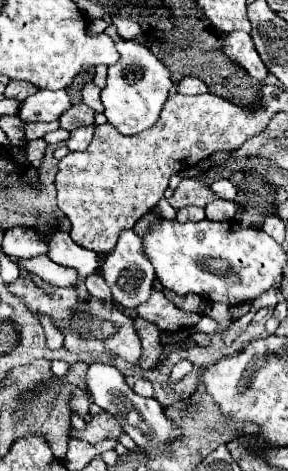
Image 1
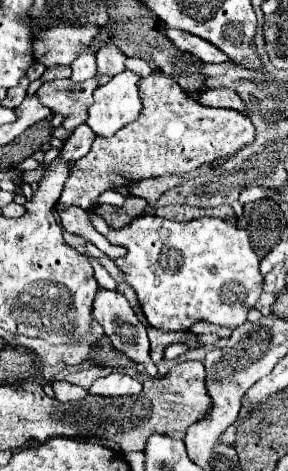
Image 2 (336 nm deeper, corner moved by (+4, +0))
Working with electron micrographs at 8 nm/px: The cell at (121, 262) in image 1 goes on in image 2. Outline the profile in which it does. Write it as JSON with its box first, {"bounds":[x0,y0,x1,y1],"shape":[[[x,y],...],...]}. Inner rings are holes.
{"bounds":[94,288,156,376],"shape":[[[102,288],[98,294],[96,294],[96,300],[94,300],[94,320],[104,328],[106,336],[112,340],[112,344],[122,350],[128,358],[132,358],[136,364],[142,364],[146,368],[146,372],[150,376],[156,376],[156,366],[154,362],[150,360],[148,352],[150,352],[150,342],[148,342],[148,336],[146,336],[146,328],[142,326],[142,322],[138,320],[136,312],[132,310],[128,298],[118,292],[118,290],[106,290]]]}

